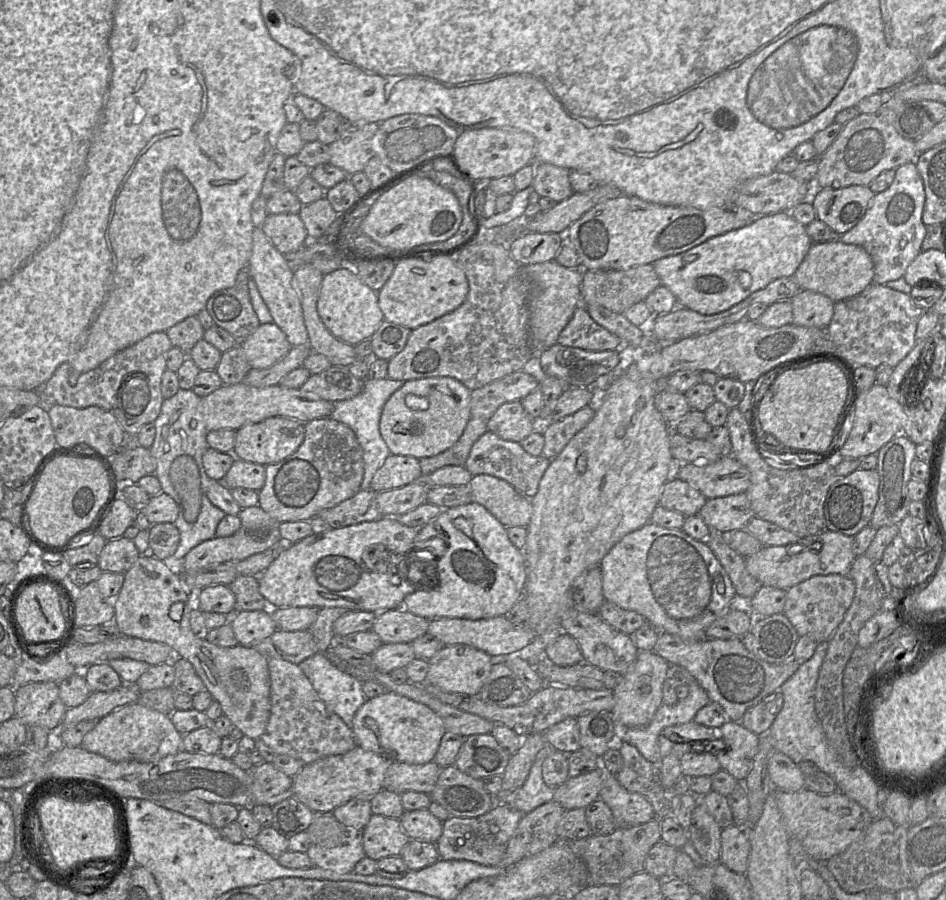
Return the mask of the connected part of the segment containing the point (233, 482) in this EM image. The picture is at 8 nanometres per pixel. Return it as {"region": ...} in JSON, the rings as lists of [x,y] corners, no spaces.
{"region":[[[236,458],[223,479],[229,489],[242,487],[260,491],[266,479],[266,466]]]}

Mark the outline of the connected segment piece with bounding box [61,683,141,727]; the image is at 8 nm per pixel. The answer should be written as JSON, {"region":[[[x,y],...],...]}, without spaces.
{"region":[[[125,683],[111,691],[92,692],[83,703],[66,710],[61,727],[84,720],[99,720],[120,707],[137,702],[140,694],[136,684]]]}

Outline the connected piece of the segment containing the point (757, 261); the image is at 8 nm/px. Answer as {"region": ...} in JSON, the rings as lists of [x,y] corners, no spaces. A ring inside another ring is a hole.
{"region":[[[779,212],[761,216],[747,226],[712,237],[686,252],[661,258],[652,265],[661,285],[667,287],[676,297],[678,306],[712,315],[730,309],[775,279],[791,278],[812,244],[804,225],[795,220],[790,212]]]}

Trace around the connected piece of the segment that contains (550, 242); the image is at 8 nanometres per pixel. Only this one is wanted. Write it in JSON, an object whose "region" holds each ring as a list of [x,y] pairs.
{"region":[[[524,233],[507,243],[512,258],[521,266],[555,259],[564,244],[564,234]]]}

